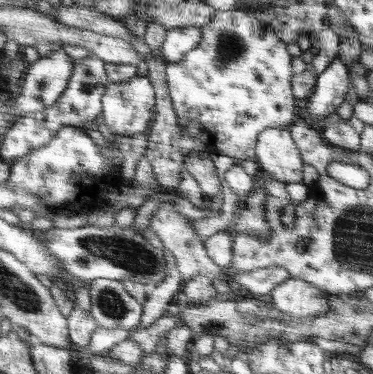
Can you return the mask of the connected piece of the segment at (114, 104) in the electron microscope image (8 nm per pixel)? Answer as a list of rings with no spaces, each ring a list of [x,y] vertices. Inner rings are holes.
[[[135,76],[129,81],[109,83],[105,85],[105,93],[101,100],[102,113],[105,124],[110,127],[112,134],[132,135],[134,133],[147,133],[153,120],[155,96],[154,88],[148,76]]]

